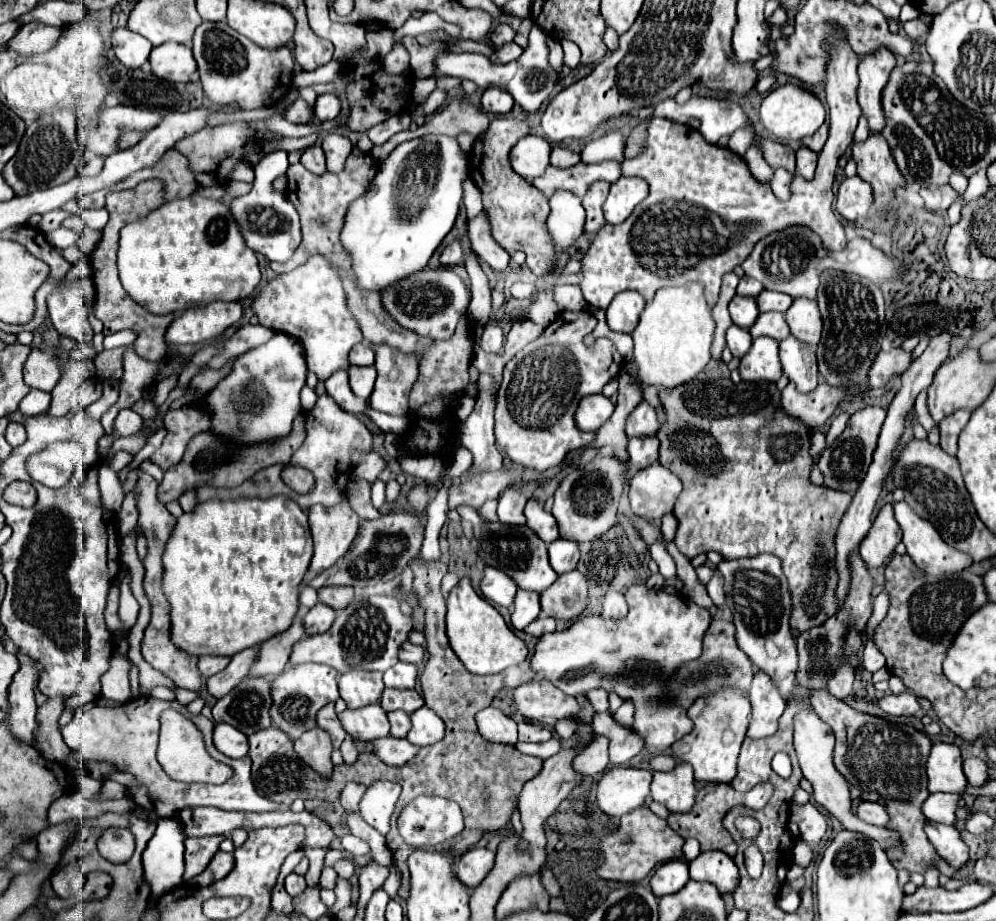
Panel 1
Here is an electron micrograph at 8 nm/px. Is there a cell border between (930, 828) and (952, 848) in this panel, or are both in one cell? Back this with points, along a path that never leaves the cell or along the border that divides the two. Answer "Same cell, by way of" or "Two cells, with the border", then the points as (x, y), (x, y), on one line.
Same cell, by way of (943, 841)

